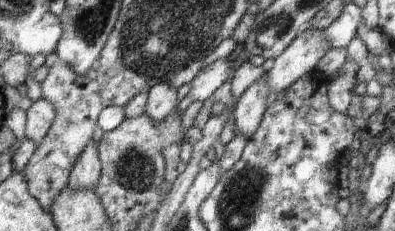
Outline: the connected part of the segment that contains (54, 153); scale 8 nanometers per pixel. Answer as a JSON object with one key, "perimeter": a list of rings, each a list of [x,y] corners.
{"perimeter":[[[57,61],[49,70],[48,76],[41,82],[41,96],[55,108],[48,134],[36,147],[32,158],[21,172],[25,178],[29,193],[49,212],[51,202],[60,190],[69,184],[72,165],[78,155],[92,140],[98,126],[98,115],[102,112],[100,85],[96,79],[77,75],[66,63]]]}

